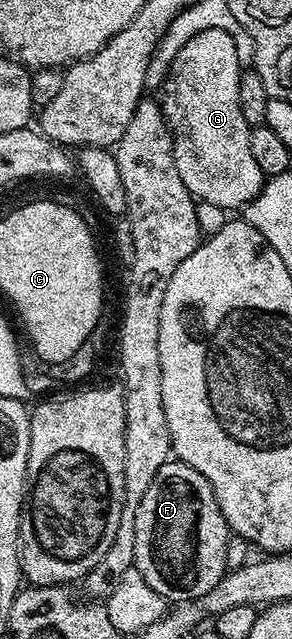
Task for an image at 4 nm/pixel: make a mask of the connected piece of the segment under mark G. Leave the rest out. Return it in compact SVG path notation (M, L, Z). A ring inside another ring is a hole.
M206 28L178 48L162 83L162 109L172 134L174 168L193 198L220 210L239 211L247 206L266 181L262 168L250 156L252 131L238 105L241 69L234 36L222 28Z

